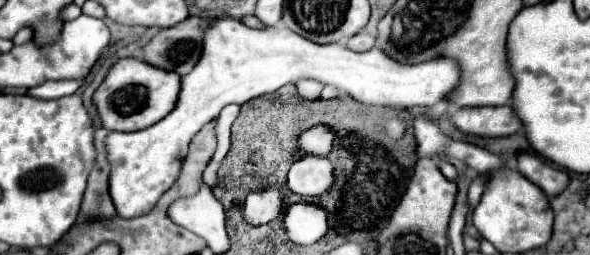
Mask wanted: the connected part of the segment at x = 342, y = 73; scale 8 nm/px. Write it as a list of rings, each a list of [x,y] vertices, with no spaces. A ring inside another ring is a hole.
[[[231,17],[209,19],[203,35],[201,59],[193,71],[181,79],[175,109],[143,131],[109,133],[105,137],[105,153],[111,167],[109,195],[117,215],[131,219],[153,209],[157,199],[175,183],[191,137],[203,125],[213,121],[225,105],[241,105],[253,97],[273,93],[283,85],[301,79],[315,79],[323,85],[333,85],[341,95],[351,95],[369,105],[435,107],[457,85],[459,65],[443,57],[419,65],[399,65],[377,47],[365,53],[355,53],[341,43],[313,43],[281,25],[253,29]]]

